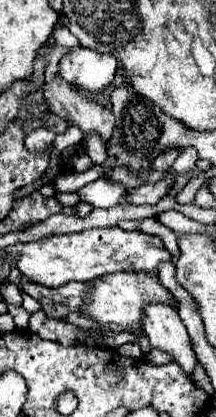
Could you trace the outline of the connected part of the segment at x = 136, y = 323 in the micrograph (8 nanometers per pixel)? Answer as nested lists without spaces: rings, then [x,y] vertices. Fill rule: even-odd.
[[[115,273],[115,275],[105,275],[103,279],[93,281],[95,291],[89,299],[89,303],[83,309],[83,315],[89,315],[101,323],[115,323],[123,331],[133,331],[143,327],[143,311],[147,303],[163,303],[169,305],[171,309],[179,309],[179,299],[161,285],[159,277],[149,275],[149,273]]]

